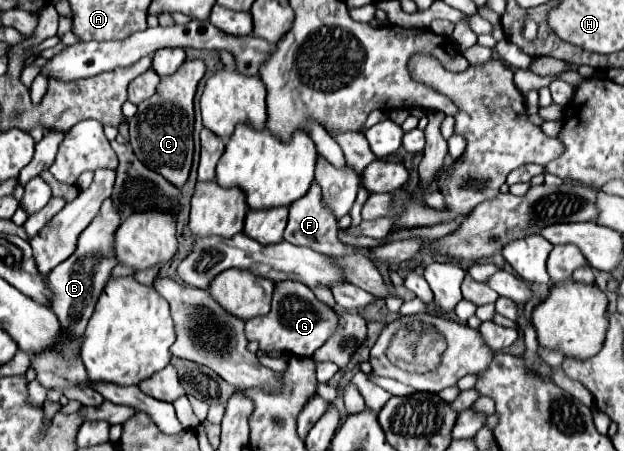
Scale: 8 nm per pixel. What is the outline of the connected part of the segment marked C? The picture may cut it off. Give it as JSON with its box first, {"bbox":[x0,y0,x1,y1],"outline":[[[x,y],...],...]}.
{"bbox":[129,60,205,186],"outline":[[[185,60],[183,66],[171,76],[163,76],[155,94],[143,100],[137,114],[129,120],[131,146],[135,156],[157,174],[163,174],[173,186],[187,182],[193,162],[193,98],[197,84],[205,74],[203,60]]]}

